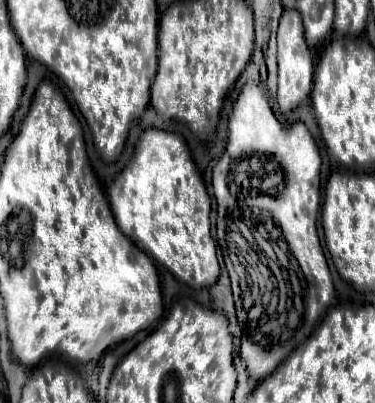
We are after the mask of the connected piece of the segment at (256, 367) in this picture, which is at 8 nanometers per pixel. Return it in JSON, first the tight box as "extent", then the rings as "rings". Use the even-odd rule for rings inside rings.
{"extent":[212,83,334,381],"rings":[[[246,83],[228,117],[228,143],[214,167],[212,189],[218,205],[216,237],[232,281],[240,325],[248,321],[248,311],[242,307],[240,279],[258,279],[260,295],[264,295],[268,323],[258,323],[258,339],[266,333],[264,341],[254,341],[250,335],[244,335],[240,345],[240,357],[248,373],[258,381],[270,375],[302,341],[306,341],[306,337],[310,337],[314,325],[334,297],[332,275],[316,231],[316,217],[321,207],[321,163],[318,145],[308,127],[304,123],[284,127],[276,119],[260,87],[256,83]],[[268,215],[280,233],[270,233],[266,229],[264,217],[268,219]]]}

